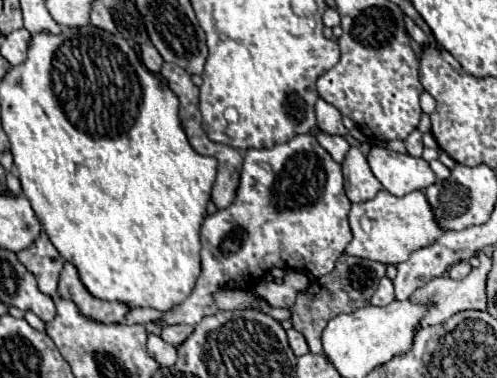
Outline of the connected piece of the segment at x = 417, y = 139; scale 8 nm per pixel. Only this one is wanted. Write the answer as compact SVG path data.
M415 129L407 139L405 139L405 147L407 147L407 153L411 157L421 157L423 153L423 133L419 129Z

